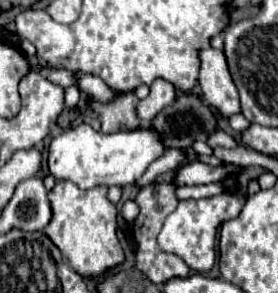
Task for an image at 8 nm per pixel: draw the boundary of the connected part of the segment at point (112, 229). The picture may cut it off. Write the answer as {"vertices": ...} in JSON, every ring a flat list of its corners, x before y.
{"vertices":[[58,180,48,192,52,220,42,232,82,276,98,276,124,260,124,252,116,236,116,206,106,198,106,192,108,188,80,190,76,184,66,180]]}

